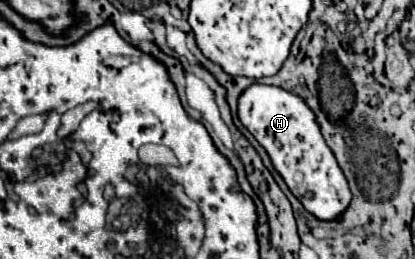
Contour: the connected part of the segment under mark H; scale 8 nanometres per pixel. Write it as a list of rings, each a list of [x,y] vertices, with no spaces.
[[[253,83],[237,101],[237,115],[247,131],[259,141],[259,145],[271,157],[273,167],[287,183],[289,191],[303,203],[303,207],[317,219],[337,219],[351,201],[351,191],[341,173],[335,155],[327,147],[319,125],[315,123],[313,111],[305,101],[281,87]]]

